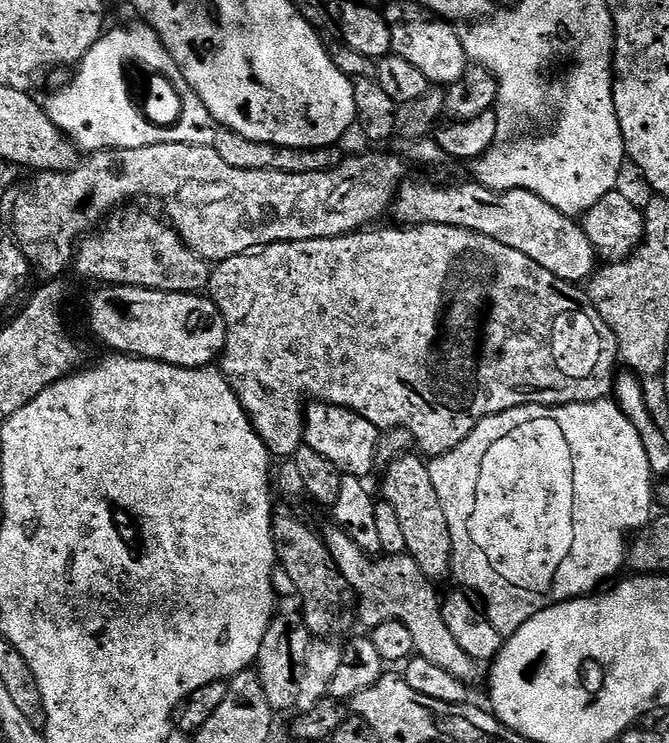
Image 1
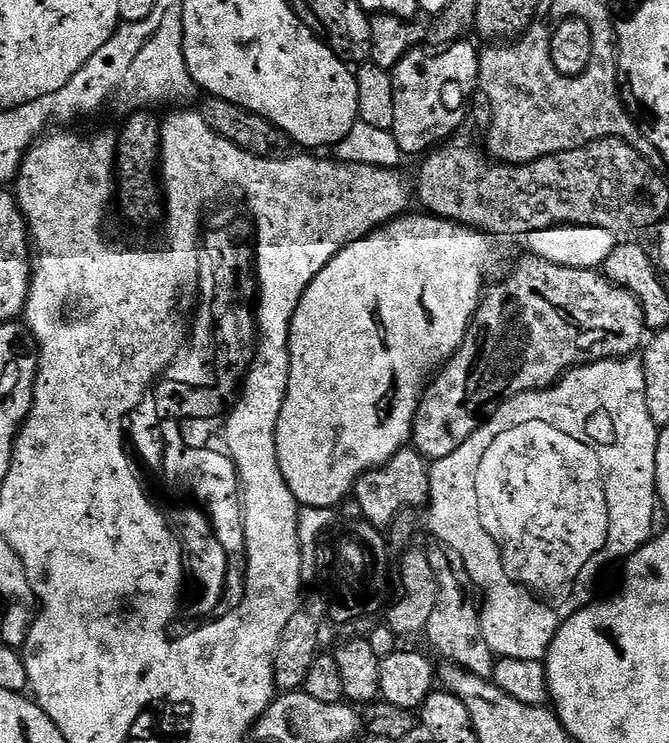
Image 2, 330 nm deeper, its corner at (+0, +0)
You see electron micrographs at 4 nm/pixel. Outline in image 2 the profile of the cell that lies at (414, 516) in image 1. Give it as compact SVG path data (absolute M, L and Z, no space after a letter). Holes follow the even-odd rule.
M432 542L426 548L428 562L432 571L436 572L437 602L433 605L430 613L430 620L426 629L426 637L432 643L433 648L442 656L443 659L452 664L457 664L470 674L475 676L491 677L492 669L496 666L497 657L490 650L486 638L482 634L480 625L480 608L464 593L465 581L461 573L452 569L453 557L447 548L439 542Z

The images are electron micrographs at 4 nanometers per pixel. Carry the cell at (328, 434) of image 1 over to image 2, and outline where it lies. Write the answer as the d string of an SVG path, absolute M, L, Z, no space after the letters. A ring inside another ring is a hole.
M412 446L401 448L400 453L389 464L370 470L360 478L354 489L354 498L362 506L364 519L376 528L388 530L404 509L416 510L422 505L425 507L431 499L430 472L427 460Z

